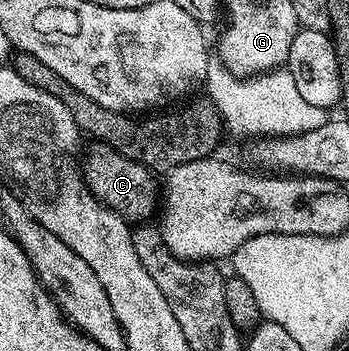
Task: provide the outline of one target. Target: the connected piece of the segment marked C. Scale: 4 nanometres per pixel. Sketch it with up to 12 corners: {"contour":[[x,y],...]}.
{"contour":[[94,145],[88,193],[130,224],[159,206],[159,182],[117,150]]}

